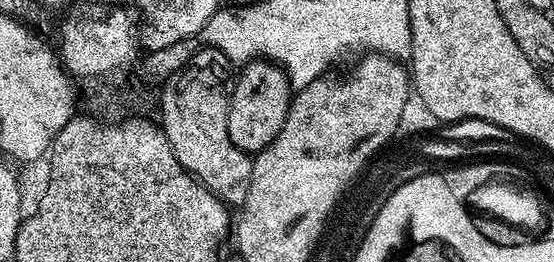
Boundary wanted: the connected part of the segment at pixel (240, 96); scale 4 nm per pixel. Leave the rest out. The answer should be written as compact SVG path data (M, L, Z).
M253 59L243 66L236 86L230 90L228 102L228 130L230 143L249 155L260 153L282 131L294 90L288 83L288 74L270 61Z

